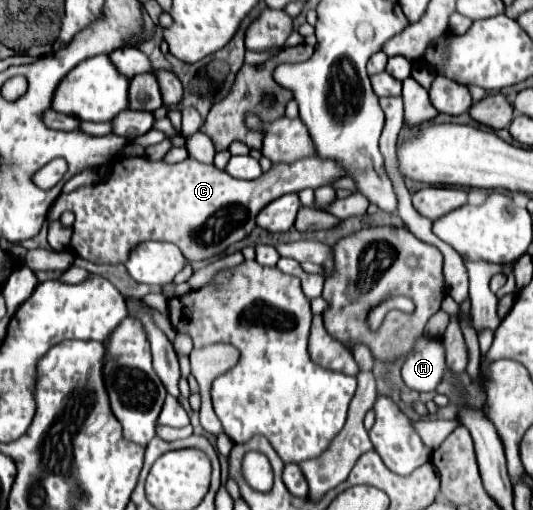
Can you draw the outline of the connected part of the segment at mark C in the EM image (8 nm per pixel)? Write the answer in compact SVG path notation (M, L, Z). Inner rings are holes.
M119 155L111 161L111 175L107 181L93 187L81 187L71 193L61 193L51 205L47 219L57 221L65 211L71 211L75 215L71 249L79 257L93 263L125 263L127 253L141 241L169 241L181 249L189 263L195 263L221 255L229 245L245 239L255 229L255 217L259 211L281 195L299 193L303 189L319 189L323 185L335 183L341 177L349 177L347 169L337 161L325 159L321 155L305 157L297 163L277 163L255 181L235 179L227 171L219 171L213 165L205 167L191 157L171 165L165 161L151 161L147 157Z

